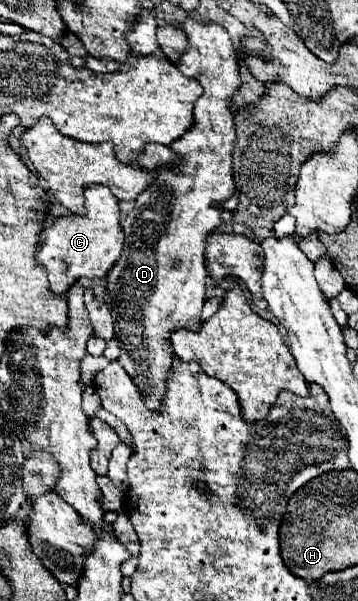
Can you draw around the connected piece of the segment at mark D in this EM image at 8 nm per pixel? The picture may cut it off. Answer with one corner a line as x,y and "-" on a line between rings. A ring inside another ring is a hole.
187,17
187,19
183,21
183,31
187,33
189,45
187,45
187,49
181,53
181,59
179,59
179,63
177,63
177,69
179,69
183,75
187,75
187,77
195,77
195,79
201,83
201,87
205,89
203,95
195,101
195,111
193,111
193,113
195,113
195,123
197,123
197,125
193,125
183,137
179,137
177,141
173,141
173,143
169,145
169,149
177,155
177,159
159,165
159,175
155,177
153,185
149,185
149,189
145,189
145,191
137,197
133,211
123,219
125,251
121,253
119,267
113,267
113,269
109,271
109,277
107,277
107,281
109,281
107,287
109,287
111,299
113,299
111,315
113,315
113,321
115,321
115,335
119,337
119,345
121,345
119,363
121,363
123,369
133,377
133,381
137,383
137,387
139,387
141,393
143,393
145,405
147,405
149,409
153,409
153,411
159,411
159,407
161,407
159,401
161,401
161,397
163,397
163,393
165,393
165,379
167,379
167,371
169,371
169,367
171,367
169,363
171,363
173,349
171,349
169,345
165,345
165,341
167,341
169,335
171,335
173,331
177,331
177,329
191,329
191,331
197,331
197,329
201,327
201,323
203,323
203,319
201,319
201,309
203,309
203,303
205,303
205,285
207,285
205,241
207,241
207,235
209,235
213,229
217,229
217,227
223,225
223,219
221,219
221,215
223,215
223,203
235,193
235,181
233,181
233,169
231,169
231,161
233,161
231,153
233,153
233,147
235,147
235,125
233,125
233,113
235,113
235,111
231,109
231,101
233,101
235,91
237,91
239,85
241,85
241,81
239,81
237,53
235,53
235,49
233,49
233,45
231,45
229,33
227,33
227,29
225,29
223,25
217,25
217,23
213,23
213,21
195,21
195,19
-
175,167
177,167
181,173
175,173
175,171
173,171

